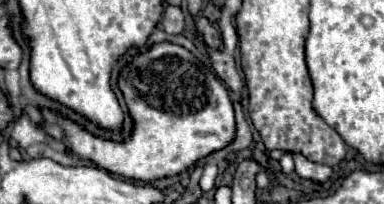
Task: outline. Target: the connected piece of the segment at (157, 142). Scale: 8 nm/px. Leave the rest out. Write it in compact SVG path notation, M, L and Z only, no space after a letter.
M157 42L153 44L149 50L135 54L127 66L119 72L117 78L117 88L121 90L129 116L133 120L133 128L131 134L121 140L103 140L91 132L87 132L81 124L69 120L67 116L63 116L61 112L53 110L53 108L39 108L41 114L41 128L47 126L57 126L61 130L61 142L69 146L69 154L81 160L91 160L93 164L131 178L131 180L143 180L143 182L151 182L157 178L165 178L165 176L175 176L183 170L187 170L191 164L195 164L199 158L227 146L233 140L235 134L235 116L233 116L233 104L229 100L227 88L215 78L215 74L211 70L205 70L205 66L183 46L173 44L173 42Z

